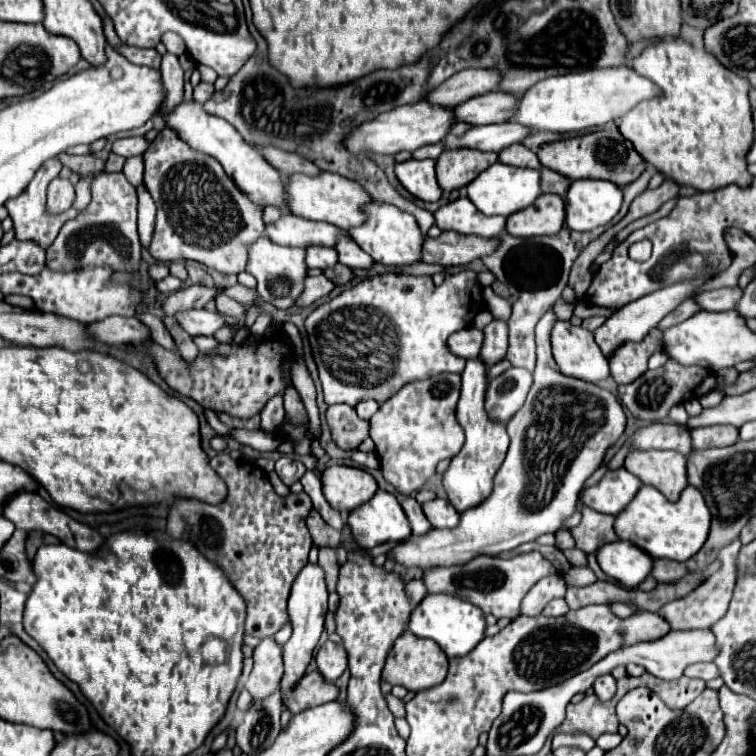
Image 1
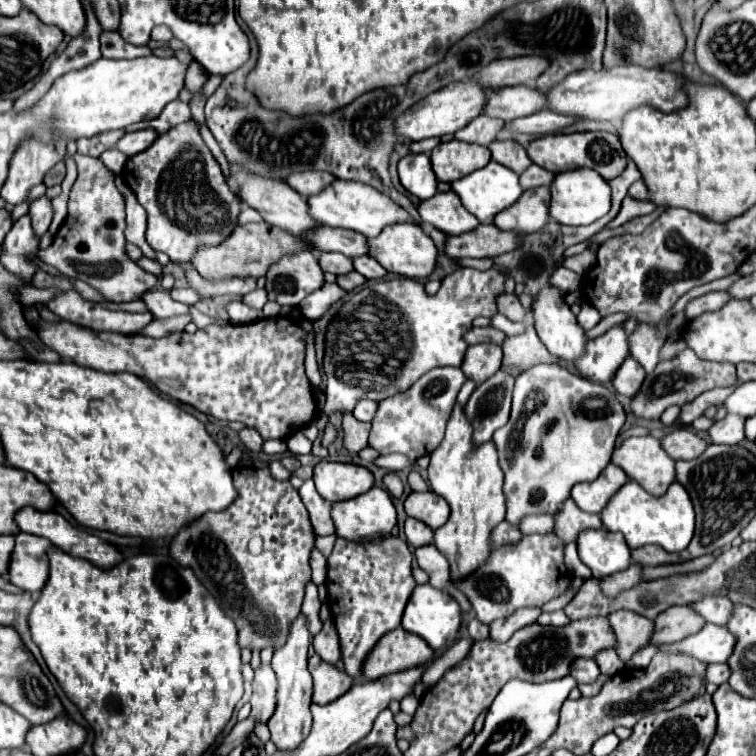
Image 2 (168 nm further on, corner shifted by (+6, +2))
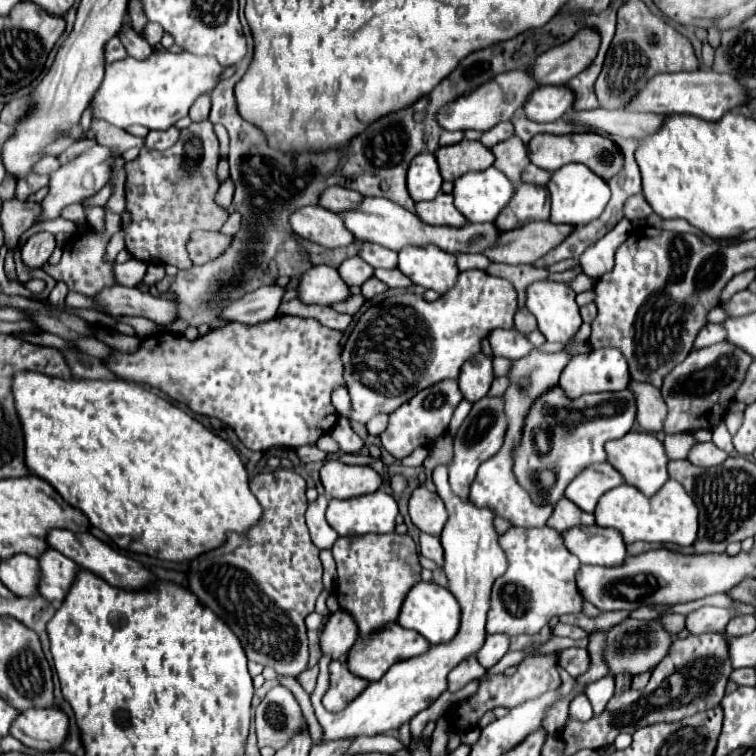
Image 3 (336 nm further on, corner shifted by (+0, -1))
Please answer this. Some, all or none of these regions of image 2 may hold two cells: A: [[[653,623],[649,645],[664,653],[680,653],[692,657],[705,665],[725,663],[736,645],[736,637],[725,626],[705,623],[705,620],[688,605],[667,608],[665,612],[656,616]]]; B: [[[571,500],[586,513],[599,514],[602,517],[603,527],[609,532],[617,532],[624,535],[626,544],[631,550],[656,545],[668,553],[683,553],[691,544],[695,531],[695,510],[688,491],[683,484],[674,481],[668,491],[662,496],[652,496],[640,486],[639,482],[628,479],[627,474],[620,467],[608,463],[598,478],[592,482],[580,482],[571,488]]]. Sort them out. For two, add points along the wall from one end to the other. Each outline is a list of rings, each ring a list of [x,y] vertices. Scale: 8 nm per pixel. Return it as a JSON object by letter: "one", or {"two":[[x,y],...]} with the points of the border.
{"A":{"two":[[705,623],[690,635],[686,635],[674,642],[658,644],[656,646]]},"B":{"two":[[629,479],[603,507],[599,515]]}}

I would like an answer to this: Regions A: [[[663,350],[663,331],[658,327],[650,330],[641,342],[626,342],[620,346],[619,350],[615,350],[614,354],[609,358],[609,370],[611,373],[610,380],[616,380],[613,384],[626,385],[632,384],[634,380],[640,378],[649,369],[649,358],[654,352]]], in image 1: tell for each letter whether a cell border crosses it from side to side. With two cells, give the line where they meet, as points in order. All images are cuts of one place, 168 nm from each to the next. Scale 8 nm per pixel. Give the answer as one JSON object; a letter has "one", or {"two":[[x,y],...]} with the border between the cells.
{"A":"one"}

